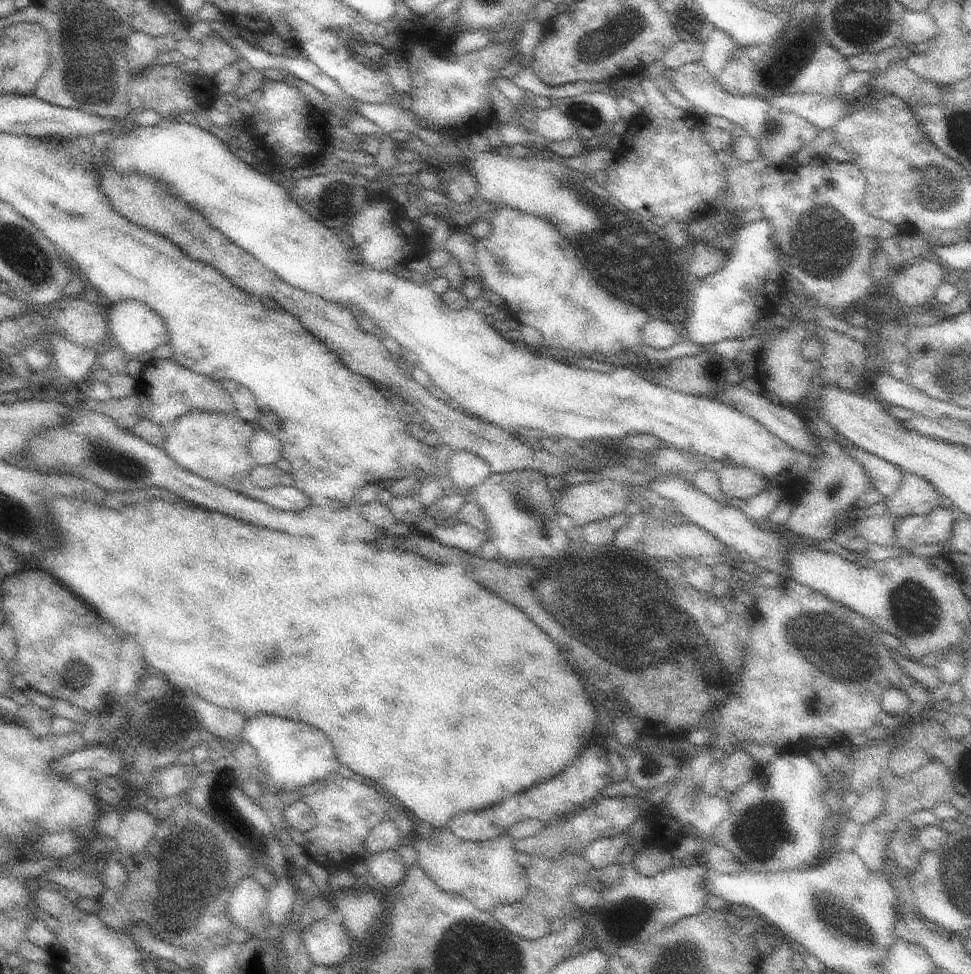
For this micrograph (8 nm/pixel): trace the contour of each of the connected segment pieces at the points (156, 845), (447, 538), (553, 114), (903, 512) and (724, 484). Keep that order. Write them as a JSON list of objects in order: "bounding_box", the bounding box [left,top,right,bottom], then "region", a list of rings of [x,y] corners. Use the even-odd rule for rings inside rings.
[{"bounding_box":[97,792,253,958],"region":[[[189,792],[173,798],[173,814],[169,818],[165,818],[163,822],[159,820],[159,828],[153,836],[153,840],[147,844],[147,848],[143,848],[141,852],[133,854],[133,856],[121,856],[119,862],[121,866],[127,870],[129,876],[129,888],[119,896],[111,890],[105,890],[97,904],[97,916],[111,926],[117,932],[125,932],[129,934],[129,930],[135,924],[147,924],[151,926],[163,940],[167,940],[173,946],[183,948],[189,956],[203,958],[207,950],[213,948],[229,948],[231,942],[227,940],[229,930],[229,896],[231,890],[235,890],[235,886],[241,882],[243,876],[251,874],[253,870],[253,860],[243,852],[243,848],[231,838],[231,834],[225,830],[223,824],[219,824],[215,818],[203,814],[201,808],[193,806],[189,800]],[[207,842],[207,852],[201,852],[201,848]]]},{"bounding_box":[429,522,487,556],"region":[[[437,522],[437,526],[433,526],[433,530],[429,532],[431,538],[439,540],[441,544],[449,546],[449,548],[455,548],[455,550],[461,550],[461,552],[467,552],[471,556],[479,554],[479,546],[487,540],[483,532],[475,530],[473,526],[469,524],[453,524],[449,528],[445,528],[445,524]]]},{"bounding_box":[533,106,581,142],"region":[[[549,106],[545,110],[539,112],[539,120],[533,122],[535,126],[535,132],[549,140],[549,142],[555,142],[555,140],[563,140],[563,138],[575,138],[575,140],[581,140],[579,138],[579,132],[573,130],[571,122],[567,116],[563,116],[555,106]]]},{"bounding_box":[885,470,941,518],"region":[[[901,470],[903,482],[899,490],[885,502],[887,512],[893,518],[913,518],[913,516],[927,516],[931,510],[941,506],[939,492],[933,488],[931,482],[925,478]]]},{"bounding_box":[719,466,769,498],"region":[[[723,466],[719,472],[719,488],[723,498],[751,498],[757,496],[757,492],[763,490],[763,484],[767,484],[769,480],[765,480],[763,476],[755,474],[751,468],[735,468],[735,466]]]}]

